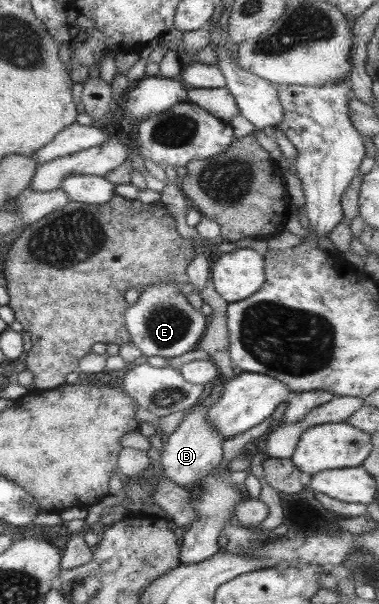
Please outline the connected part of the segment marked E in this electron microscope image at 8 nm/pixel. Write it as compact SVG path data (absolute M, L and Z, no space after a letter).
M173 279L159 281L145 287L138 301L124 313L124 323L134 343L142 352L142 360L152 356L175 358L192 351L206 332L206 317L195 310L180 293Z

